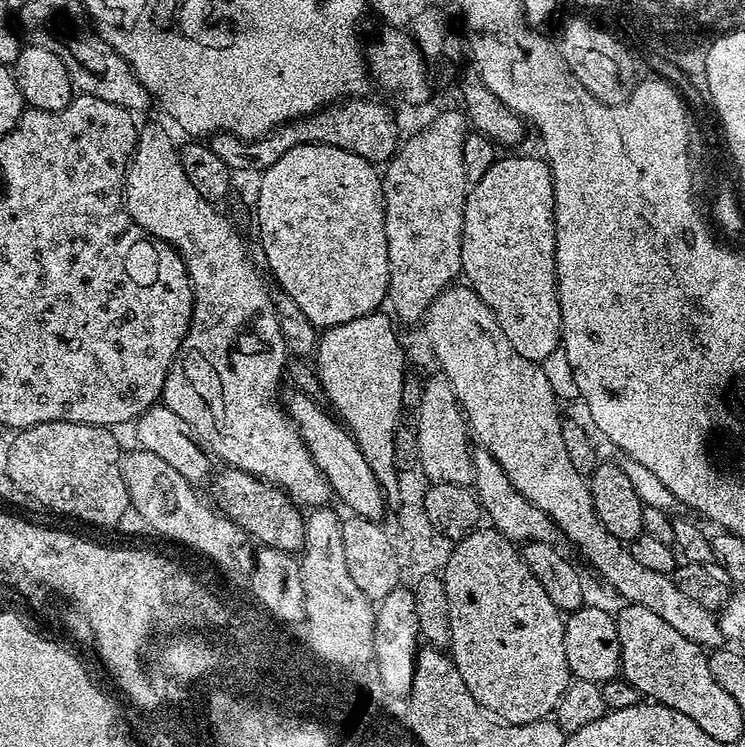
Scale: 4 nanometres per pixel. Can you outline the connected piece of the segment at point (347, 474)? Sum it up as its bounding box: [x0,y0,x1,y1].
[286,391,384,521]

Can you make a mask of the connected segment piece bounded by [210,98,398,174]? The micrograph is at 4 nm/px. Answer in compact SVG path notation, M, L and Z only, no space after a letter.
M345 98L318 112L311 112L297 120L289 120L279 128L273 128L259 140L243 140L233 136L231 132L218 132L211 137L210 143L214 154L226 162L226 166L240 172L263 173L278 162L291 148L305 146L323 146L346 150L350 156L360 156L367 163L376 166L378 162L387 162L396 154L398 147L398 129L393 109L379 104L369 98Z

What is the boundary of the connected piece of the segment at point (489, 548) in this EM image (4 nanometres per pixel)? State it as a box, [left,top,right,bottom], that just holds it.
[442,526,574,724]

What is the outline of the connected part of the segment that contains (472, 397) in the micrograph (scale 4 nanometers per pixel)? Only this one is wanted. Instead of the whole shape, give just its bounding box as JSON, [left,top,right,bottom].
[422,286,726,650]

